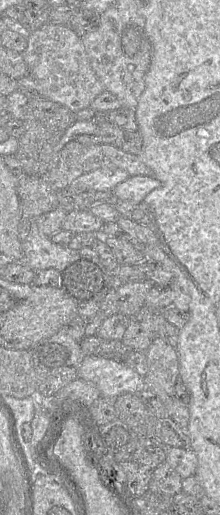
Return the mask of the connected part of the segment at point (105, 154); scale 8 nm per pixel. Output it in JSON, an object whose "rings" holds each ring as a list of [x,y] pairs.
{"rings":[[[71,141],[61,151],[58,167],[48,171],[45,179],[52,189],[62,191],[68,188],[81,175],[97,169],[122,169],[128,172],[130,176],[152,175],[152,170],[138,155],[126,153],[116,145],[103,143],[85,145],[77,141]]]}

